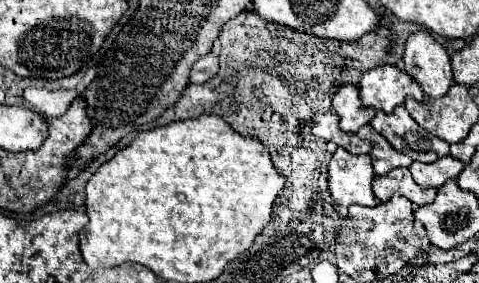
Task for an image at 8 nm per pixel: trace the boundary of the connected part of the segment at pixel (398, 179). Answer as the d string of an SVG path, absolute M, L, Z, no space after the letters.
M393 169L383 177L375 177L373 181L373 193L379 201L389 201L393 195L403 195L415 205L427 205L435 199L437 189L423 189L419 187L409 169Z

